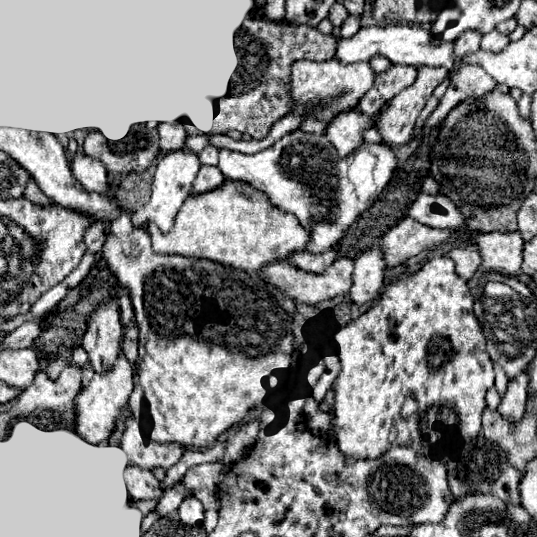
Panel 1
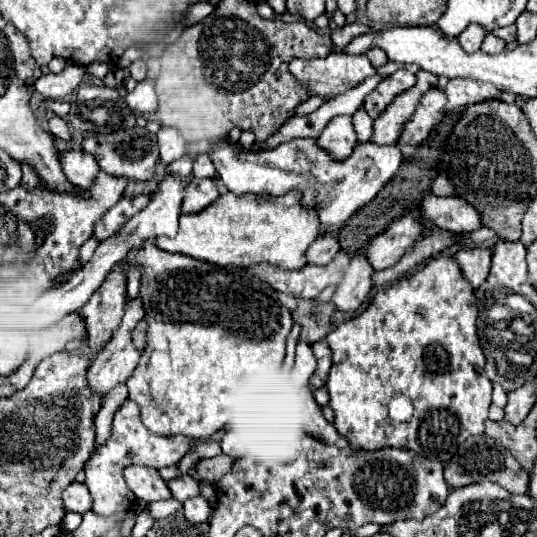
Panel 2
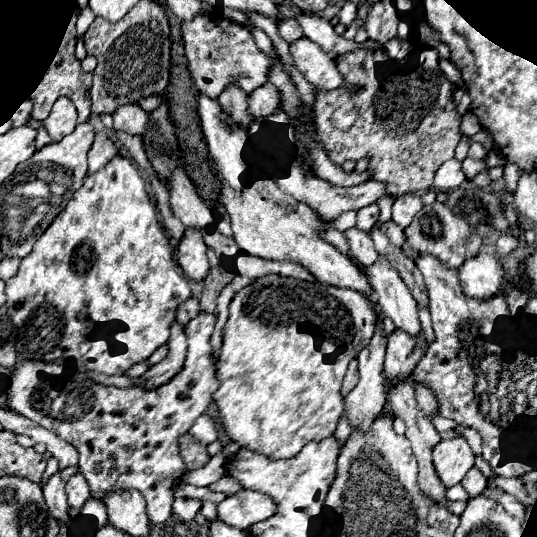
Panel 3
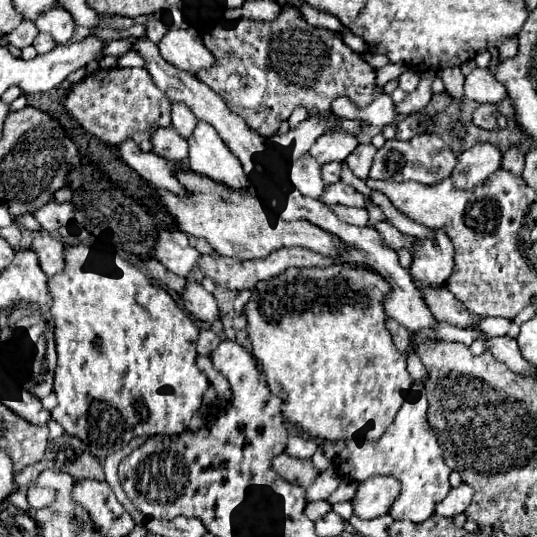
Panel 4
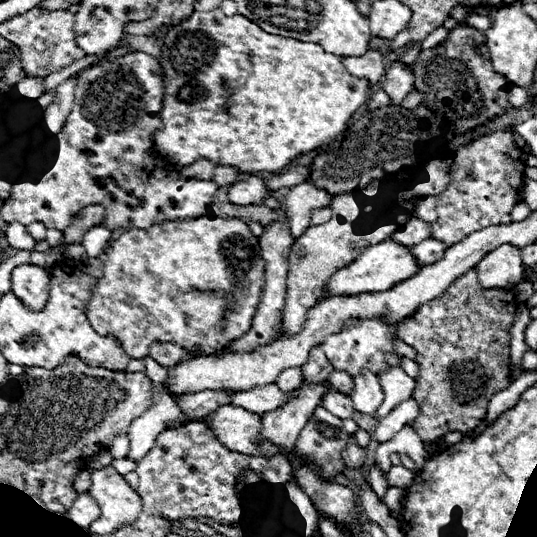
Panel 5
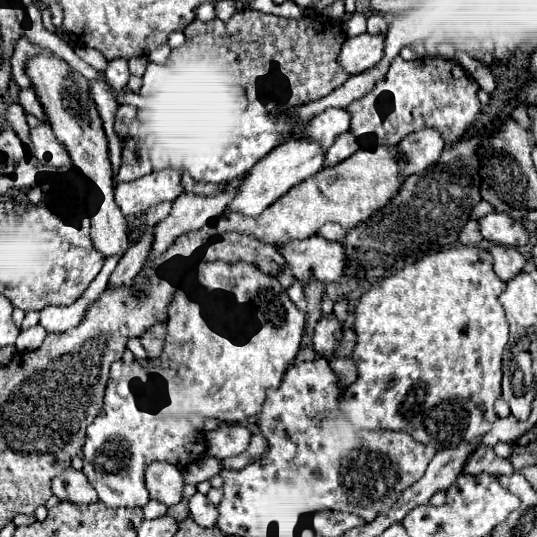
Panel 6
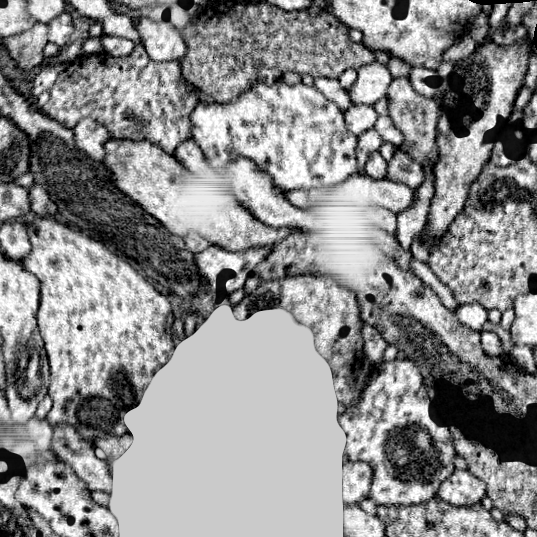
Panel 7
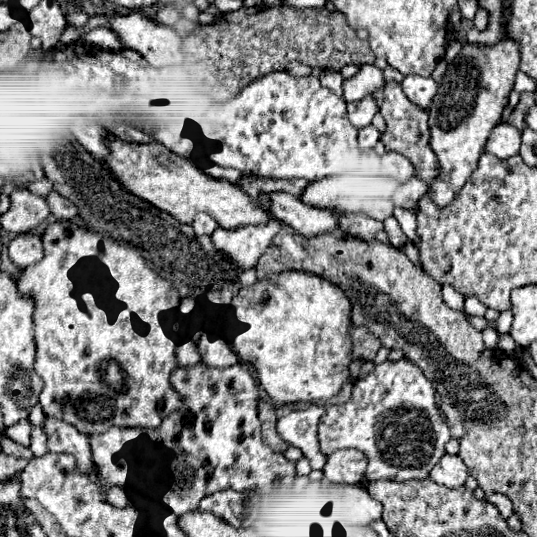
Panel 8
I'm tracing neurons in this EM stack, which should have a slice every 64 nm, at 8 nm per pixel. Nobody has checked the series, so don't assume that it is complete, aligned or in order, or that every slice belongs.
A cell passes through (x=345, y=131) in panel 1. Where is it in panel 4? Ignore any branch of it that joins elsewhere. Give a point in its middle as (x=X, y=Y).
(x=209, y=155)

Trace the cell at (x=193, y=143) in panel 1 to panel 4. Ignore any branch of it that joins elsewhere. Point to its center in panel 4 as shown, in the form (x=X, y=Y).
(x=408, y=227)

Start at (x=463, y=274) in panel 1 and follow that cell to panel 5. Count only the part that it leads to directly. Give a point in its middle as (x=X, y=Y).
(x=370, y=66)

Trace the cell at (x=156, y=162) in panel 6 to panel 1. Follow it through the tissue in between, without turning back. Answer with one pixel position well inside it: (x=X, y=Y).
(x=171, y=136)

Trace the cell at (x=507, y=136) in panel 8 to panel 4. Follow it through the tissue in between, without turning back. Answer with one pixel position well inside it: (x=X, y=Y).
(x=478, y=164)

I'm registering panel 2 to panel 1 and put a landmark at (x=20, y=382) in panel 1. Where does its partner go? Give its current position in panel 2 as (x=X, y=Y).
(x=15, y=377)

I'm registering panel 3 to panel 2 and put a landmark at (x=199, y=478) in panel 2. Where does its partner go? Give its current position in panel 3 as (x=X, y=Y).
(x=205, y=480)

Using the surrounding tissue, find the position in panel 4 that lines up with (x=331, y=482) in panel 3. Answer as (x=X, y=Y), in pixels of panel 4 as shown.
(x=437, y=435)

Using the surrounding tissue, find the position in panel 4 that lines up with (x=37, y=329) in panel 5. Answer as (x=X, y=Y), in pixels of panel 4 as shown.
(x=409, y=472)

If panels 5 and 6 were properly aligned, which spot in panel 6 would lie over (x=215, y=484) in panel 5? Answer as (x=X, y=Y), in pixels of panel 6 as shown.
(x=53, y=240)

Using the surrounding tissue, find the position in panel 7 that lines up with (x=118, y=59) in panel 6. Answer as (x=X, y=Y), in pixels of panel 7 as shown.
(x=421, y=58)

